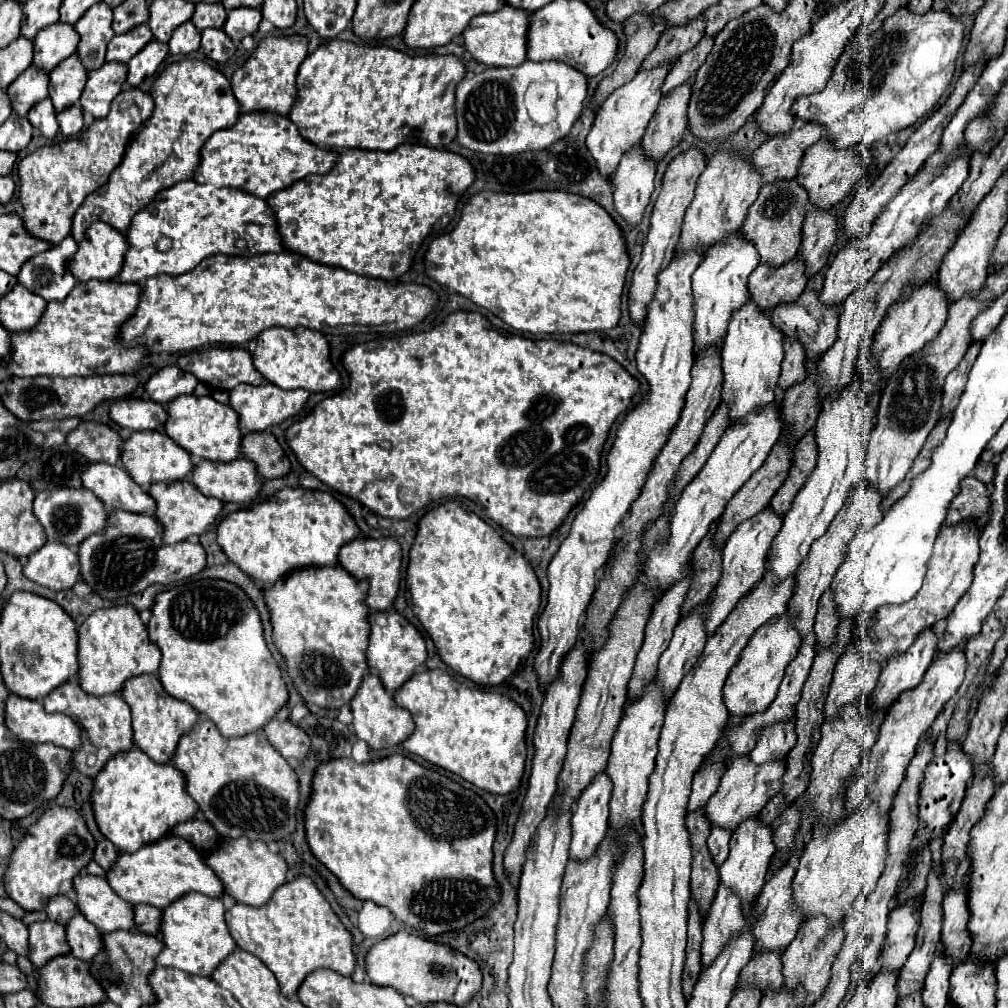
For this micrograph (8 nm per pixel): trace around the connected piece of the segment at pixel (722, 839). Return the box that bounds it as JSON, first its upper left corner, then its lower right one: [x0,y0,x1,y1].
[708,826,732,866]

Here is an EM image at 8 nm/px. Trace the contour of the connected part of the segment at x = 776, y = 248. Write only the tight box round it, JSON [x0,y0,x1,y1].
[742,178,808,266]

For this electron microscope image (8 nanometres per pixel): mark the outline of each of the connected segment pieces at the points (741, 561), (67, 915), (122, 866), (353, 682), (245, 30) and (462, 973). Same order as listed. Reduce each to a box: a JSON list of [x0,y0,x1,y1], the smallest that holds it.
[[708,506,782,634],[44,896,80,924],[108,836,224,910],[264,566,370,710],[224,7,262,44],[366,932,482,1006]]

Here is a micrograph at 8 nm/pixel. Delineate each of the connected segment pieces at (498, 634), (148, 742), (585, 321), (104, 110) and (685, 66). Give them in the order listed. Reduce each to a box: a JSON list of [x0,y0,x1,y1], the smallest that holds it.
[[406,502,540,686],[122,674,198,764],[426,190,630,334],[80,62,128,118],[662,36,714,94]]

